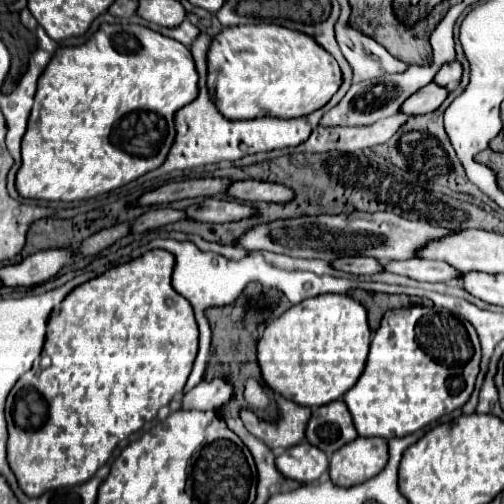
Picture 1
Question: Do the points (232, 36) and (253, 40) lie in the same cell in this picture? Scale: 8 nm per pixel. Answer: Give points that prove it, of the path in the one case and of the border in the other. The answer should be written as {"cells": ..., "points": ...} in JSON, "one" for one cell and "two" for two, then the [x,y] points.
{"cells":"one","points":[[242,39]]}

